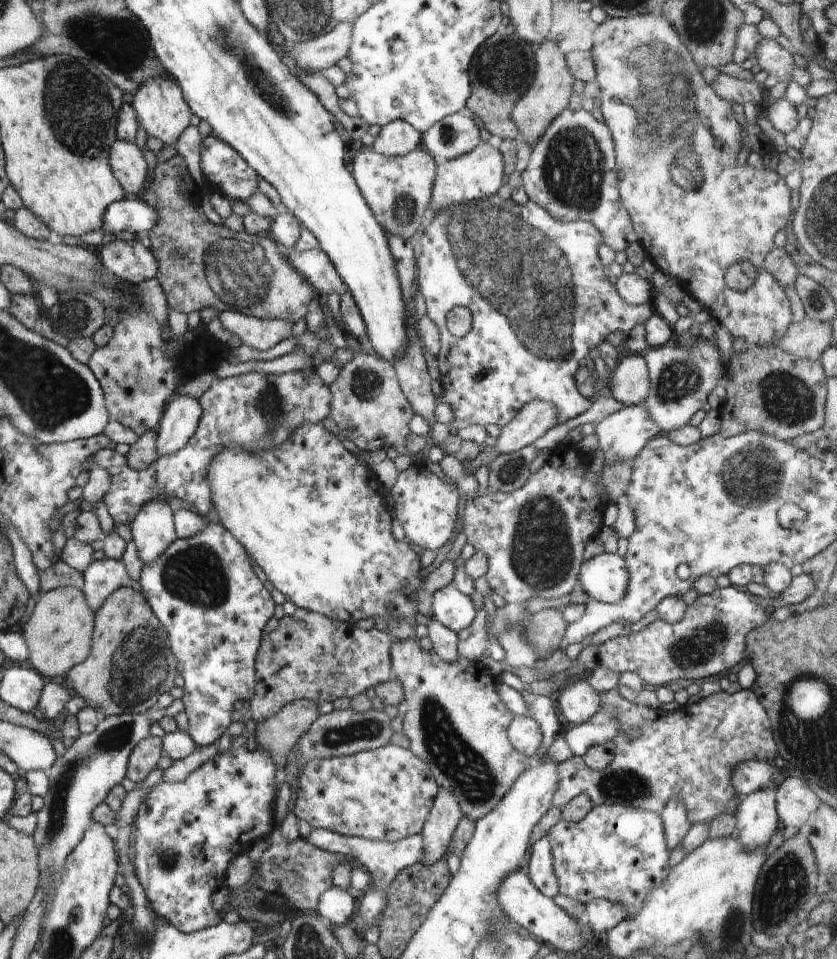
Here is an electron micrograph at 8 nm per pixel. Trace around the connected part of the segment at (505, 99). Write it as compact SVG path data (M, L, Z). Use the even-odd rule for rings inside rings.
M503 29L495 33L486 43L482 44L470 62L469 80L470 97L466 111L476 114L484 129L495 137L495 141L502 139L518 140L518 128L510 118L510 112L519 97L526 94L533 84L536 73L536 48L528 42L515 36L513 32L507 33Z

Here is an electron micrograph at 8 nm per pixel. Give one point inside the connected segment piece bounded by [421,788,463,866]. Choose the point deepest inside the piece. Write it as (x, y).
(440, 826)

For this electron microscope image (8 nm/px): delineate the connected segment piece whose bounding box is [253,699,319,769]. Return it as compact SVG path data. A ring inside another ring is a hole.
M297 700L284 706L272 718L257 724L254 742L266 748L278 768L285 768L287 757L310 726L317 721L319 706L310 700Z

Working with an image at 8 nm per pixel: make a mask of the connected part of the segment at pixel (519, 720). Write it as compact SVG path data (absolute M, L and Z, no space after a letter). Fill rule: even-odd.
M514 716L508 726L507 736L515 750L530 758L533 758L543 738L538 722L528 716Z

